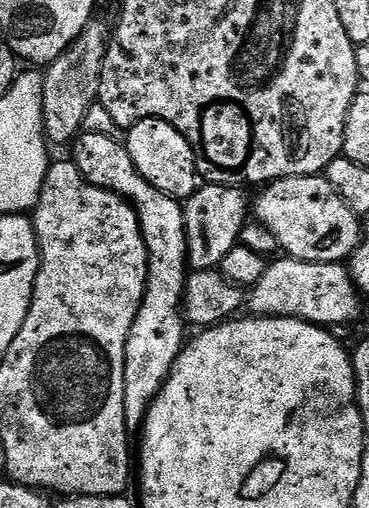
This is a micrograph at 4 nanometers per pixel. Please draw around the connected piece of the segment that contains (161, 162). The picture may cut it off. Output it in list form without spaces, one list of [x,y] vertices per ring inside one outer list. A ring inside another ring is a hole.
[[[143,119],[127,128],[126,146],[138,173],[154,189],[171,195],[174,199],[186,201],[197,189],[196,151],[174,125],[161,119]]]

